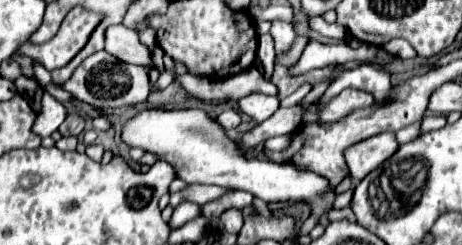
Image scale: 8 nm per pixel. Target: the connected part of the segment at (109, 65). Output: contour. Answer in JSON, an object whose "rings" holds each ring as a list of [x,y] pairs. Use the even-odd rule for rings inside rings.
{"rings":[[[100,50],[98,54],[92,54],[90,58],[86,58],[74,70],[72,78],[62,88],[68,90],[80,102],[86,102],[90,106],[118,108],[118,106],[124,106],[124,104],[146,102],[146,98],[150,94],[150,88],[152,88],[148,72],[150,72],[150,66],[130,66],[130,64],[114,58],[112,54]]]}

